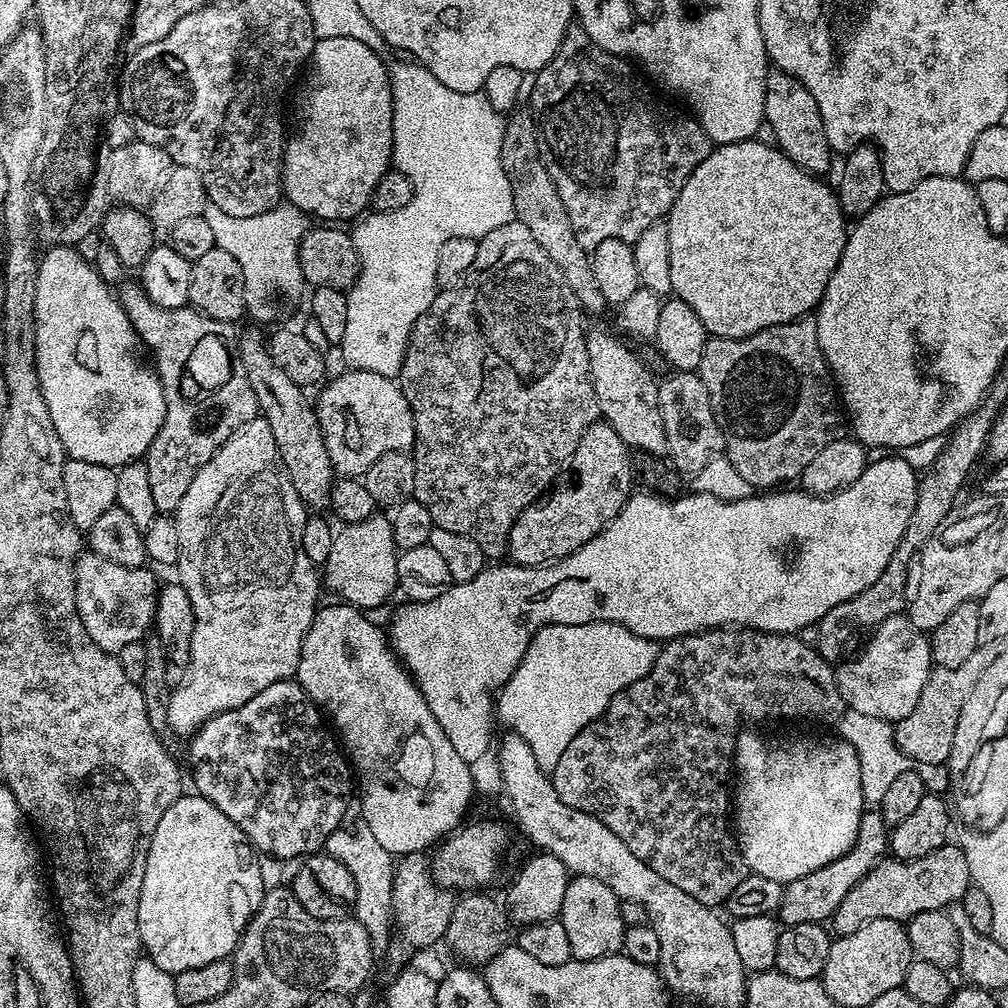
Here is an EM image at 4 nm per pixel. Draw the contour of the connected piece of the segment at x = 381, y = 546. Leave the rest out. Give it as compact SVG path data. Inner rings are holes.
M373 514L362 522L344 524L336 532L330 558L322 566L322 580L345 604L353 604L361 610L376 608L396 587L396 558L398 549L392 533L392 522L387 515Z

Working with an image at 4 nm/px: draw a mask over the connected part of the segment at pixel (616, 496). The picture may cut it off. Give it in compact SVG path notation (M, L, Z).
M597 422L582 434L567 476L568 480L561 479L543 499L518 514L518 522L514 522L508 535L507 555L511 563L534 568L564 560L586 546L627 506L628 497L633 495L634 456L608 423Z

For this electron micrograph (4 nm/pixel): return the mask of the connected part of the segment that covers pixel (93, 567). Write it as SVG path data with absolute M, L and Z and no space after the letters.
M88 550L76 560L76 605L86 634L107 652L118 654L122 646L139 644L149 635L156 619L158 583L151 567L127 568Z

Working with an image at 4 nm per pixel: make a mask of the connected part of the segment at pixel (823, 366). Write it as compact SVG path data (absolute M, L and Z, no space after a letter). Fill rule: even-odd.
M815 319L791 320L785 324L770 326L741 340L725 336L711 337L702 350L698 375L710 394L716 420L724 431L728 461L753 489L771 489L772 472L803 472L820 451L830 446L830 442L841 439L843 432L840 431L843 428L845 431L846 413L828 371L828 363L818 346Z

